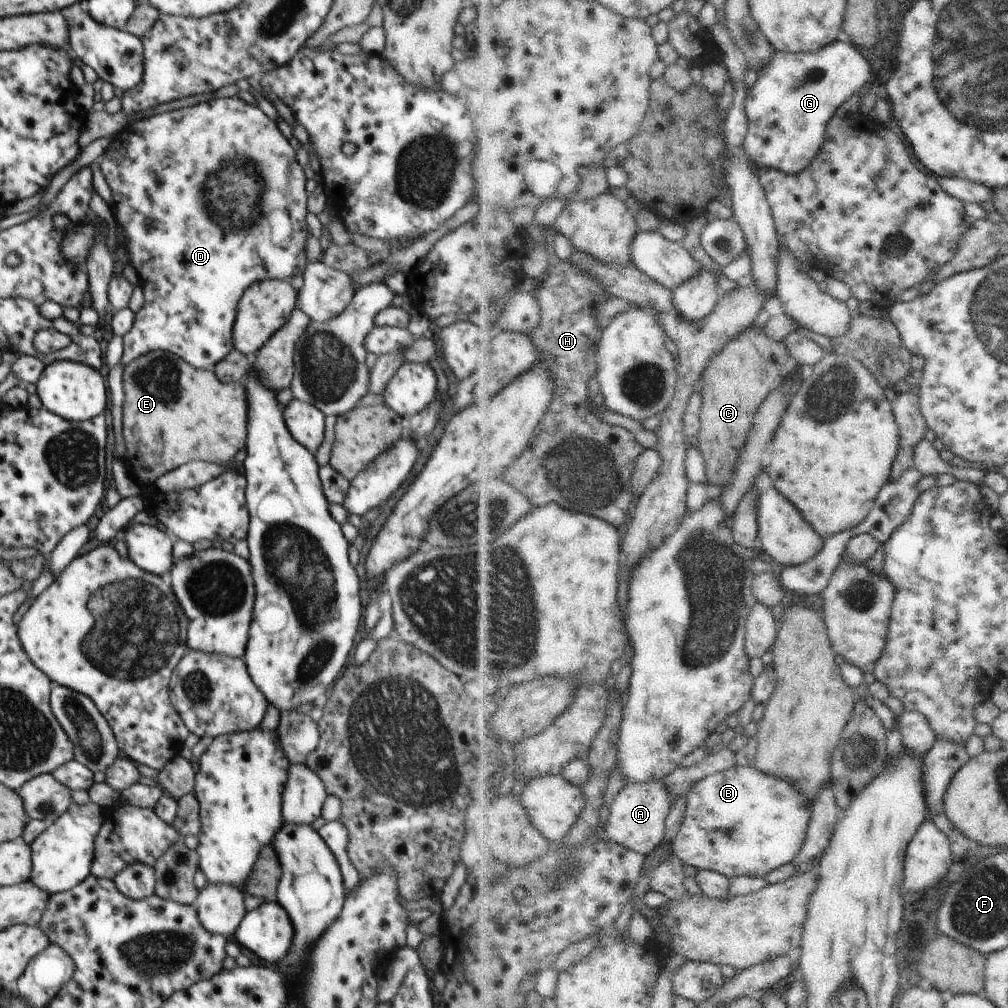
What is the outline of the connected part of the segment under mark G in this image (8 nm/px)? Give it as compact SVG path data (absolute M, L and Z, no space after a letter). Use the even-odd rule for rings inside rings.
M838 40L814 53L778 51L770 68L750 88L750 132L743 147L758 166L802 174L822 153L829 124L838 110L874 82L870 60L853 42Z

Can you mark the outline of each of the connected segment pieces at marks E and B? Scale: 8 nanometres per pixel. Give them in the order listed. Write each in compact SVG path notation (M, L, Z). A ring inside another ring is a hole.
M152 351L132 360L124 367L123 385L125 398L123 401L123 438L126 446L124 462L127 469L131 470L129 475L130 480L137 481L140 486L144 484L155 484L158 477L166 476L166 473L174 472L175 468L180 468L182 465L190 461L206 461L212 464L228 464L239 450L245 448L247 439L247 424L248 424L248 400L246 400L246 388L243 382L231 382L226 384L225 381L218 380L215 371L200 370L182 360L179 356L171 352Z
M736 765L730 770L707 776L692 789L686 820L673 842L673 854L680 856L687 866L719 872L730 878L748 875L766 879L770 872L793 863L802 854L814 820L814 805L815 800L802 790L796 780L770 776L755 766Z

